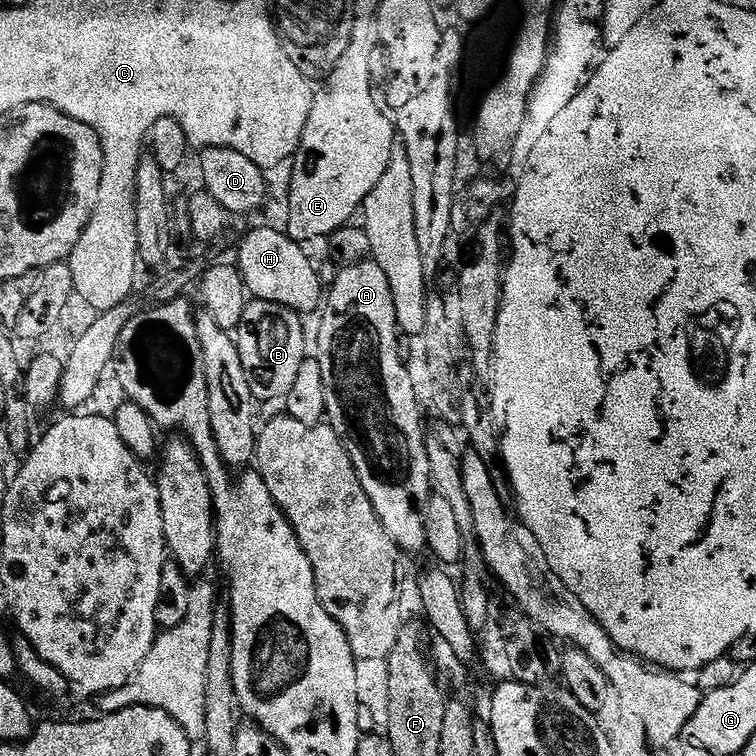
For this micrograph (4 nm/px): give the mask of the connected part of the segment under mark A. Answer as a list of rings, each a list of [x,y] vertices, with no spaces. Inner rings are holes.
[[[372,258],[363,260],[361,264],[341,267],[337,272],[340,273],[332,284],[329,296],[328,293],[326,296],[330,312],[322,318],[316,344],[314,340],[314,350],[316,348],[318,352],[316,359],[325,368],[322,380],[326,390],[326,420],[346,446],[362,488],[397,549],[405,553],[423,553],[428,547],[424,510],[431,501],[433,480],[427,437],[422,428],[422,404],[415,394],[413,371],[407,361],[405,364],[400,352],[400,331],[390,278]]]

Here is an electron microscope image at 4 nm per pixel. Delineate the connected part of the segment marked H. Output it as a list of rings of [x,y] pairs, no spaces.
[[[256,228],[240,244],[238,267],[244,275],[244,284],[255,299],[269,300],[290,308],[294,312],[307,314],[322,304],[320,276],[312,260],[303,252],[301,245],[276,228]]]

